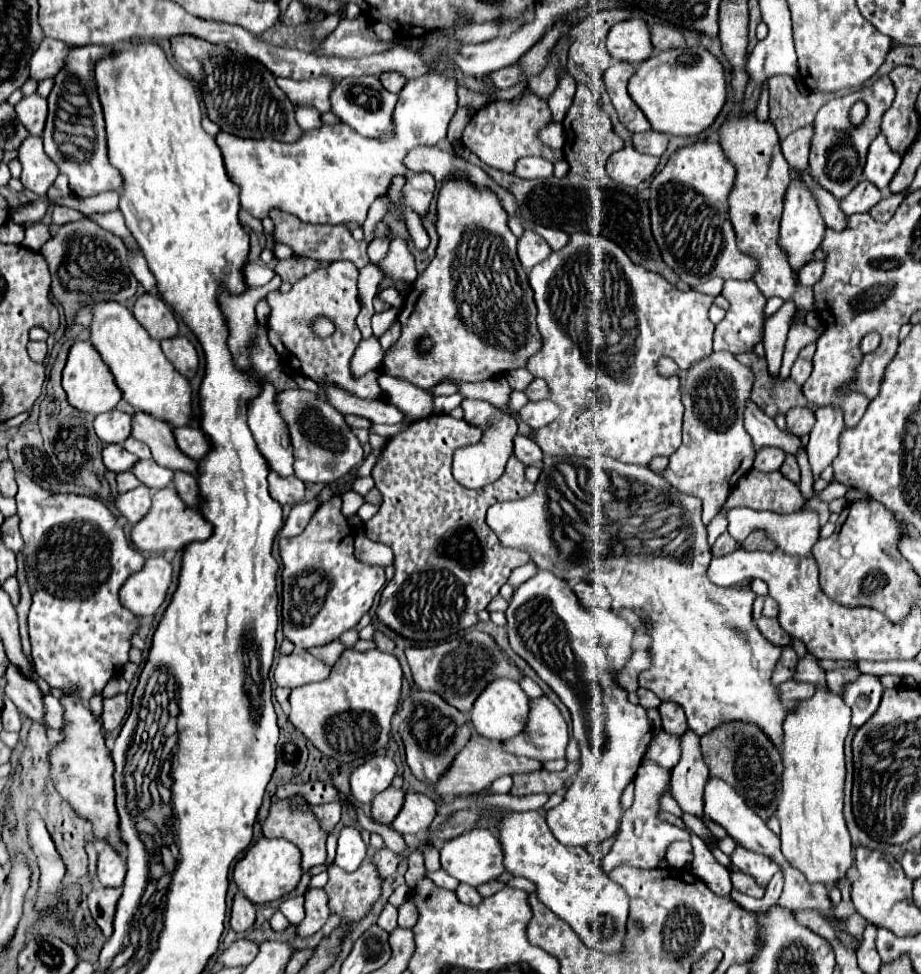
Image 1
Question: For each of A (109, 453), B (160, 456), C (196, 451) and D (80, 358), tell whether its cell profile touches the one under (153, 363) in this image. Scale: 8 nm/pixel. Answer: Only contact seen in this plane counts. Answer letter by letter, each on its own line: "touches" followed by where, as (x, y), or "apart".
A: apart
B: touches (154, 416)
C: touches (180, 426)
D: touches (108, 368)

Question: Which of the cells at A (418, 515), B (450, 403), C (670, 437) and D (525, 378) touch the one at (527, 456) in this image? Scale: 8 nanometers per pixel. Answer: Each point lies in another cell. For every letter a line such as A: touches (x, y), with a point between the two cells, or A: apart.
A: touches (518, 459)
B: apart
C: touches (538, 446)
D: apart

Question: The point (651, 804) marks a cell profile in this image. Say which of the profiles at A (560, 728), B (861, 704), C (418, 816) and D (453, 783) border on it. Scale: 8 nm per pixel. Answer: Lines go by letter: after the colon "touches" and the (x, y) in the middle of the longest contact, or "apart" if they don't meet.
A: apart
B: apart
C: apart
D: apart

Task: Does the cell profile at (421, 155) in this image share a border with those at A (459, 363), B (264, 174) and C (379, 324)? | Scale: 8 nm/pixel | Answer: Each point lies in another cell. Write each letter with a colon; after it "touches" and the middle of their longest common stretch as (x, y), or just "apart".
A: touches (480, 187)
B: touches (411, 150)
C: apart

